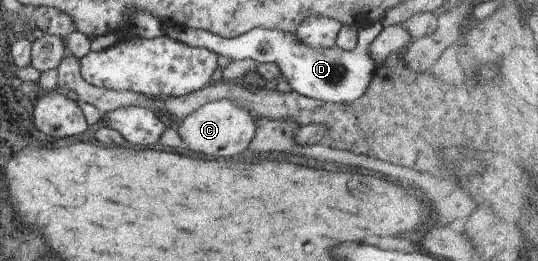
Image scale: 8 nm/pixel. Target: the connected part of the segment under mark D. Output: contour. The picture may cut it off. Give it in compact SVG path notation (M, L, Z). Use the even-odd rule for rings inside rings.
M380 21L372 22L369 26L358 28L356 47L350 52L332 47L312 47L296 38L296 34L282 32L278 28L252 28L250 32L232 39L224 39L202 30L188 28L165 28L165 36L182 42L187 46L205 47L207 50L223 57L234 59L254 60L254 63L274 63L280 74L280 79L286 81L293 92L304 97L317 99L326 103L348 103L362 96L372 74L375 71L374 62L368 56L368 46L383 30Z

